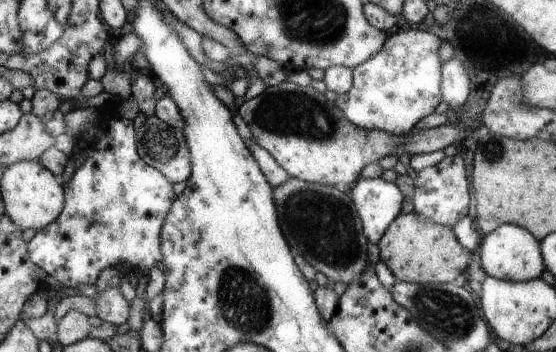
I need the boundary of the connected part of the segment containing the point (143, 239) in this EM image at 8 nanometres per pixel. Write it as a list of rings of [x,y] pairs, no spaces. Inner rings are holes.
[[[106,103],[107,107],[99,113],[95,120],[84,124],[79,129],[79,132],[73,135],[75,143],[69,155],[69,159],[74,161],[75,171],[69,181],[63,183],[65,191],[65,205],[63,211],[54,222],[44,229],[38,230],[38,233],[36,233],[29,242],[31,259],[43,268],[45,272],[48,272],[48,275],[52,275],[56,281],[60,281],[60,283],[67,288],[74,287],[74,289],[84,289],[84,287],[88,287],[88,285],[94,285],[101,271],[104,271],[107,267],[117,269],[116,267],[118,267],[118,265],[126,265],[126,263],[130,265],[131,271],[125,274],[124,271],[120,270],[119,273],[121,277],[130,277],[130,275],[136,274],[140,269],[150,270],[154,269],[154,267],[160,267],[163,272],[165,269],[163,266],[162,229],[166,224],[166,217],[171,209],[171,205],[175,202],[174,199],[176,199],[176,195],[174,195],[174,191],[172,191],[172,187],[170,187],[170,181],[166,179],[166,176],[155,167],[144,163],[140,155],[138,155],[137,131],[134,131],[134,125],[132,125],[133,120],[119,115],[116,111],[118,104],[119,103]]]

